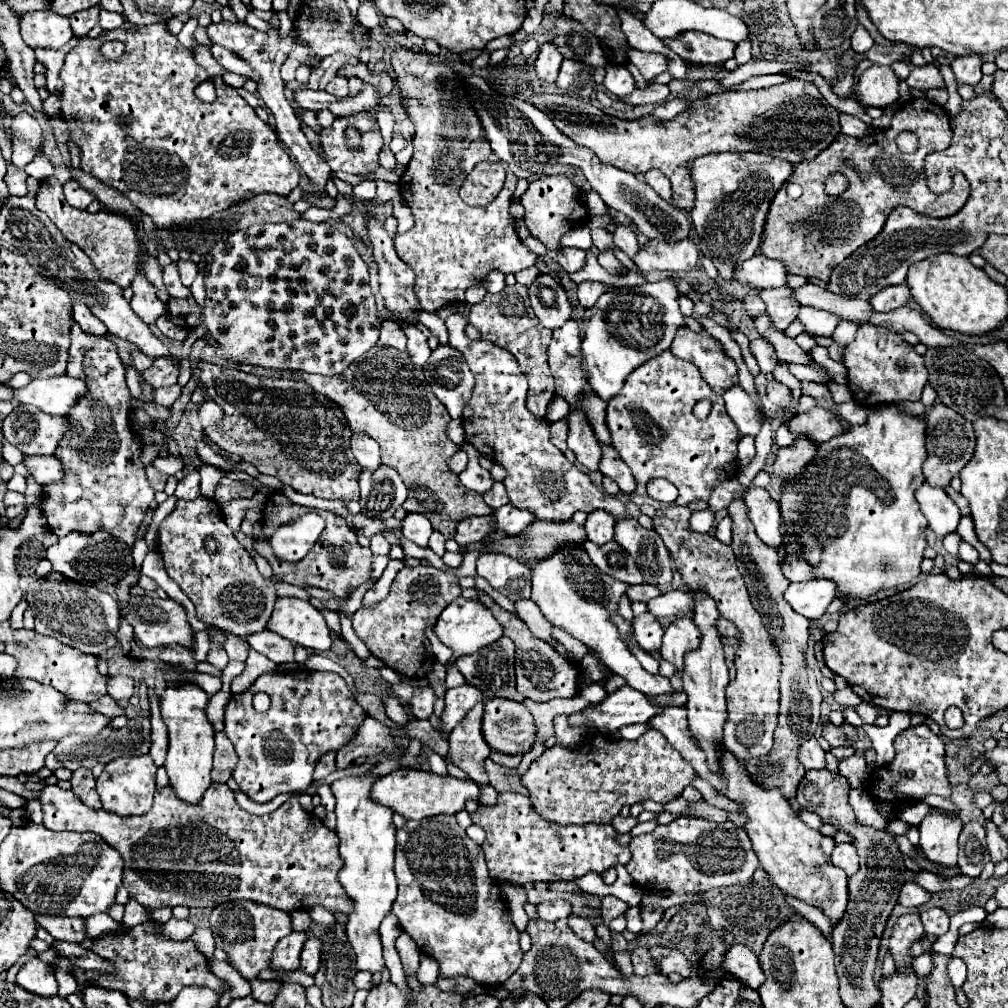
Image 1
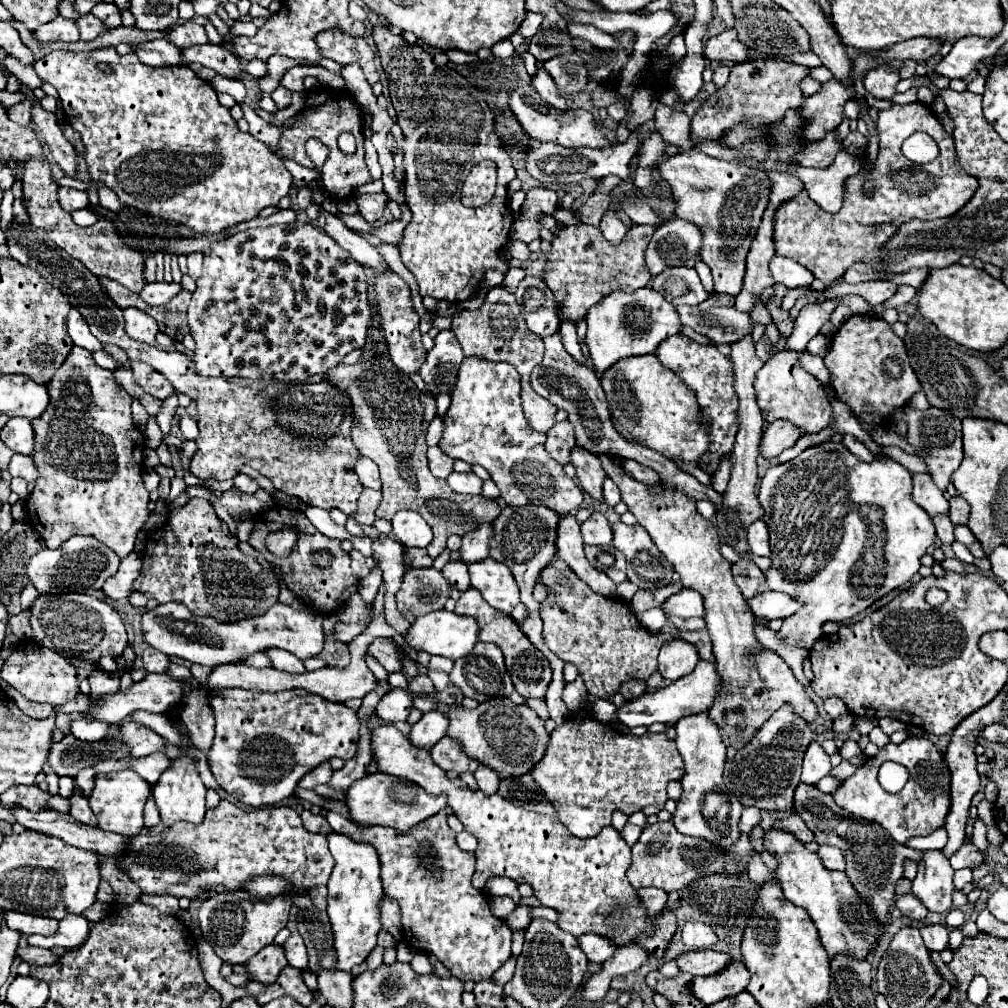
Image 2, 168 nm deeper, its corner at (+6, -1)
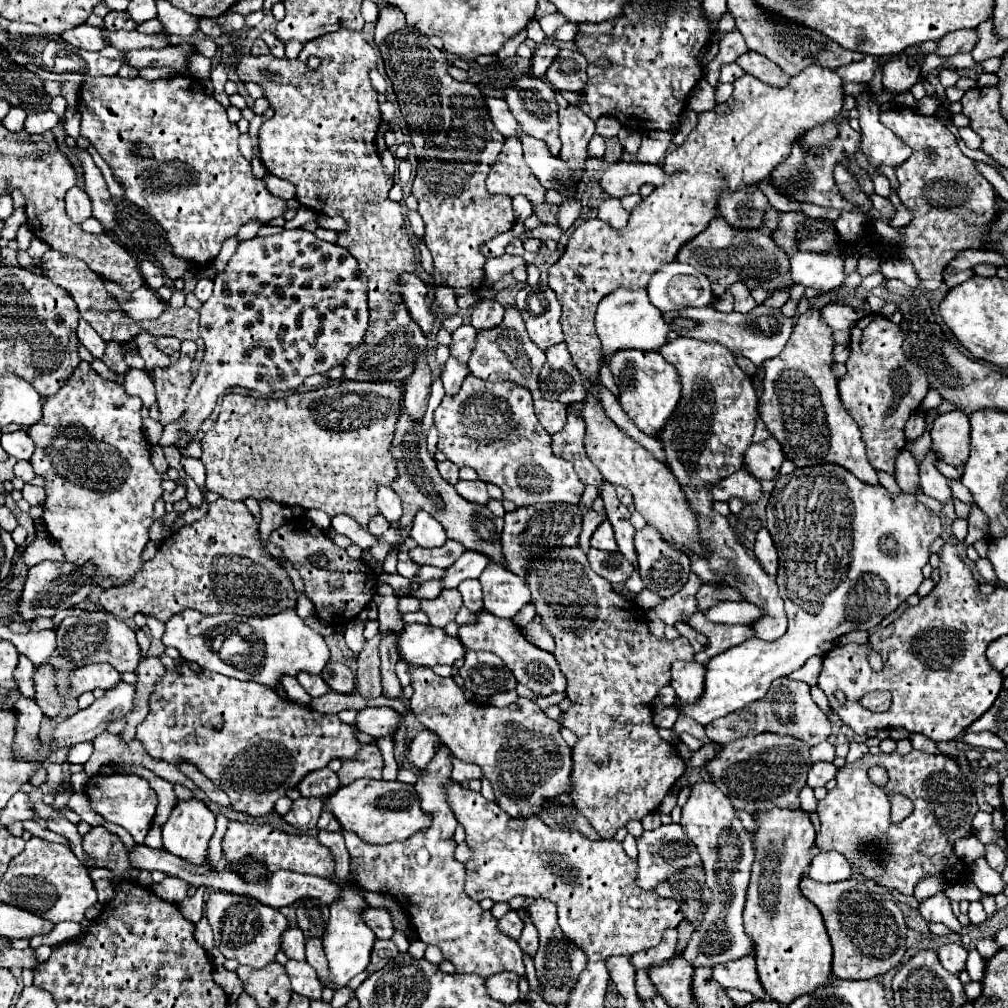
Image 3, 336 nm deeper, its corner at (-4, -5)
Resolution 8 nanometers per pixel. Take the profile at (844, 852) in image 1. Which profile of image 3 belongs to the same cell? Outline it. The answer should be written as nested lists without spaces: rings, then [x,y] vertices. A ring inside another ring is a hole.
[[[827,851],[827,853],[819,853],[817,857],[813,857],[807,875],[815,881],[823,881],[823,883],[837,883],[837,881],[845,881],[853,875],[853,869],[849,865],[849,861],[845,861],[845,857],[841,853],[835,851]]]

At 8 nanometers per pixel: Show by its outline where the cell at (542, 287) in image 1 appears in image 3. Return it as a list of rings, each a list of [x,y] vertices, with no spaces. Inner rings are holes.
[[[525,285],[515,297],[515,305],[523,315],[525,327],[533,343],[537,343],[541,349],[547,349],[563,341],[563,331],[559,323],[561,305],[553,289],[543,285]]]

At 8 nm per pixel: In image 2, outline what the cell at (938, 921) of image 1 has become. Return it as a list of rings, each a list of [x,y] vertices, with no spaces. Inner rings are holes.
[[[927,925],[921,929],[921,937],[929,951],[941,953],[949,945],[949,931],[945,925]]]

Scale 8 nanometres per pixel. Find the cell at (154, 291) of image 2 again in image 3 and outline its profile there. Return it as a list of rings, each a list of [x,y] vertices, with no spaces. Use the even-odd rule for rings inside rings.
[[[107,281],[105,285],[107,285],[107,291],[121,301],[123,311],[125,311],[129,317],[137,319],[137,321],[157,319],[157,317],[169,307],[169,303],[161,301],[161,299],[157,297],[157,293],[151,291],[149,287],[141,287],[141,289],[133,291],[133,293],[127,293],[127,291],[123,291],[121,287],[117,287],[117,285],[111,283],[111,281]]]

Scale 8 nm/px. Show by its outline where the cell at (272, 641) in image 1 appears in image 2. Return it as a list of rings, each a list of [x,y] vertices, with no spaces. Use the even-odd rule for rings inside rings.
[[[273,649],[273,653],[267,653],[267,657],[271,659],[273,667],[279,671],[287,671],[287,673],[305,673],[305,665],[303,661],[297,661],[297,657],[293,657],[291,653],[285,653],[281,649]]]

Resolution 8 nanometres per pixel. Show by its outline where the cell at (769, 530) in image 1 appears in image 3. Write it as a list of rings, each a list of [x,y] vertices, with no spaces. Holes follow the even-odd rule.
[[[765,527],[757,533],[757,541],[755,541],[755,549],[753,551],[755,551],[755,557],[761,561],[763,569],[769,575],[775,575],[777,573],[777,551],[775,551],[771,535],[767,533]]]

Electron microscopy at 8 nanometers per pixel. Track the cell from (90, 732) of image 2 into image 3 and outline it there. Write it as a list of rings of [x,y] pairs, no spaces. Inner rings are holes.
[[[83,741],[83,743],[77,743],[77,745],[71,747],[67,759],[71,763],[85,763],[91,757],[91,753],[93,753],[93,743],[91,741]]]

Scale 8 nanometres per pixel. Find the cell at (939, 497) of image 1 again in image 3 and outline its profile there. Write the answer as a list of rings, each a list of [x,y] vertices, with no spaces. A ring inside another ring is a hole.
[[[929,451],[923,459],[923,463],[919,465],[919,477],[921,477],[921,489],[925,491],[925,495],[947,503],[953,499],[951,489],[947,487],[947,479],[939,473],[939,469],[935,467],[935,455]]]

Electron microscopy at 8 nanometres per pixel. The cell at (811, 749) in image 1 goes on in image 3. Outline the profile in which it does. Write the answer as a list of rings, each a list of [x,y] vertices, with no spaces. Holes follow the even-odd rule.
[[[819,761],[811,767],[809,771],[809,781],[807,785],[809,787],[825,787],[825,783],[829,783],[833,777],[837,775],[837,767],[833,763],[827,763],[827,761]]]

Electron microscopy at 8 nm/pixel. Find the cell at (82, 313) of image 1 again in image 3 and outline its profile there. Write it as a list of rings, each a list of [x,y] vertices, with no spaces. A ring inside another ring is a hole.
[[[83,319],[79,321],[77,327],[77,337],[81,341],[81,345],[93,353],[93,357],[101,359],[105,353],[105,341],[99,337],[99,333],[95,333],[95,329],[91,329],[91,325],[87,325]]]

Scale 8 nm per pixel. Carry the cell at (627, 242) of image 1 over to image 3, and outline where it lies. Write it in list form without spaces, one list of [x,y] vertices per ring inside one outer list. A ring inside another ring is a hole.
[[[605,199],[599,205],[599,215],[601,221],[605,221],[607,225],[611,225],[615,231],[623,231],[623,227],[629,221],[629,213],[621,207],[619,199]]]

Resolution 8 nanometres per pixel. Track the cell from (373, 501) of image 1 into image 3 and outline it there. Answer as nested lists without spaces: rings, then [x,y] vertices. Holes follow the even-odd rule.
[[[377,513],[377,515],[369,521],[367,529],[369,529],[369,533],[371,533],[371,535],[379,537],[379,535],[383,535],[383,533],[389,529],[389,523],[387,523],[387,519],[385,519],[381,513]]]

